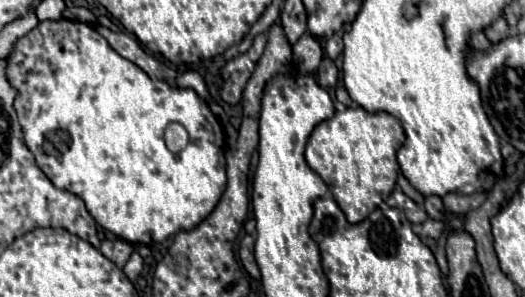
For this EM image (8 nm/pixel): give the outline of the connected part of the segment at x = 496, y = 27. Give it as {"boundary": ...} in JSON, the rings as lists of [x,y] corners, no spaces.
{"boundary":[[[499,17],[497,21],[493,21],[489,27],[485,27],[485,35],[491,43],[501,41],[503,37],[509,37],[509,25],[505,21],[505,17]]]}

